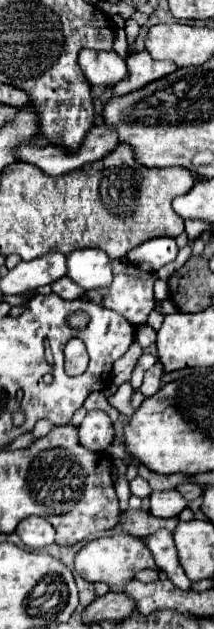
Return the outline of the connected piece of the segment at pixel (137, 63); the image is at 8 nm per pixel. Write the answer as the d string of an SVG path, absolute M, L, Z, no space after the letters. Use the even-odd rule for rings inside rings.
M138 51L138 53L128 55L126 63L128 63L128 73L126 73L124 81L114 85L114 89L112 89L114 97L124 97L132 91L138 91L138 89L146 87L150 81L166 77L166 75L174 73L174 69L178 69L170 61L152 59L148 51Z

